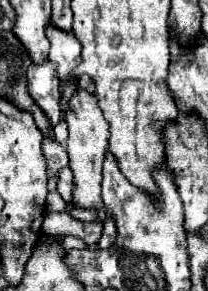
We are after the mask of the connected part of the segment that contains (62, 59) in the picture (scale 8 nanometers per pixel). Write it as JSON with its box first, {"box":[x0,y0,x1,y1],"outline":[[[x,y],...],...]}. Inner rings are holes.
{"box":[47,22,81,82],"outline":[[[49,22],[49,26],[47,26],[47,38],[51,42],[49,60],[57,66],[61,82],[67,82],[71,78],[73,68],[81,60],[81,44],[73,34],[63,32],[53,22]]]}

